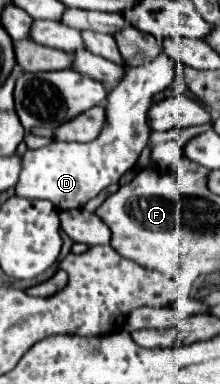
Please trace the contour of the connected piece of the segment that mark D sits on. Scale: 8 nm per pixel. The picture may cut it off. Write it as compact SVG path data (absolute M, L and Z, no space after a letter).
M160 54L154 62L128 68L124 80L108 94L106 100L106 128L100 136L88 144L72 144L52 140L48 146L38 150L26 150L22 156L24 168L16 184L16 196L22 198L44 198L50 200L58 210L82 208L88 200L98 196L106 186L120 180L120 176L130 170L140 152L146 148L150 138L148 108L152 96L166 90L178 72L178 62L170 56Z

